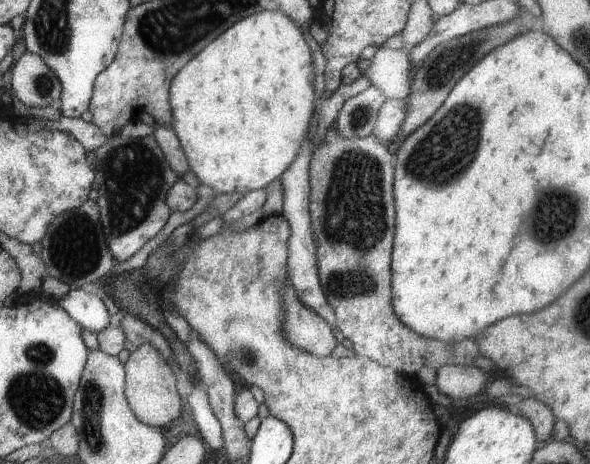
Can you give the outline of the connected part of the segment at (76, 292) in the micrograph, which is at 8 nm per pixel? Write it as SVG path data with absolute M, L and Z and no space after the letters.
M70 289L58 302L82 328L90 329L96 334L106 328L110 322L108 310L102 299L80 289Z

